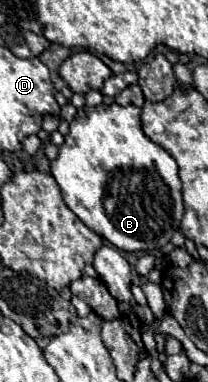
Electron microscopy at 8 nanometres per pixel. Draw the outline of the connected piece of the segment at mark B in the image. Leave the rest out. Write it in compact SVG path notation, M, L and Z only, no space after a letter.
M97 105L81 107L71 121L71 129L65 135L65 143L59 147L59 155L51 161L51 175L55 177L65 205L101 239L121 251L157 251L167 245L173 233L179 229L183 217L181 181L177 175L175 159L145 137L141 129L141 109L135 105L121 107Z

